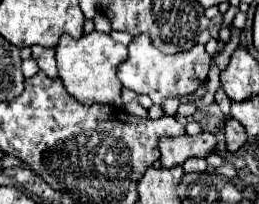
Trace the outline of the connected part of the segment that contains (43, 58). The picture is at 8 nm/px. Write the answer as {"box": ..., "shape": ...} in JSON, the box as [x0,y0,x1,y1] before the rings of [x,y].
{"box":[32,45,58,79],"shape":[[[40,45],[32,47],[32,59],[38,63],[40,71],[44,71],[48,77],[56,79],[58,71],[56,71],[56,59],[54,59],[54,49],[46,49]]]}

